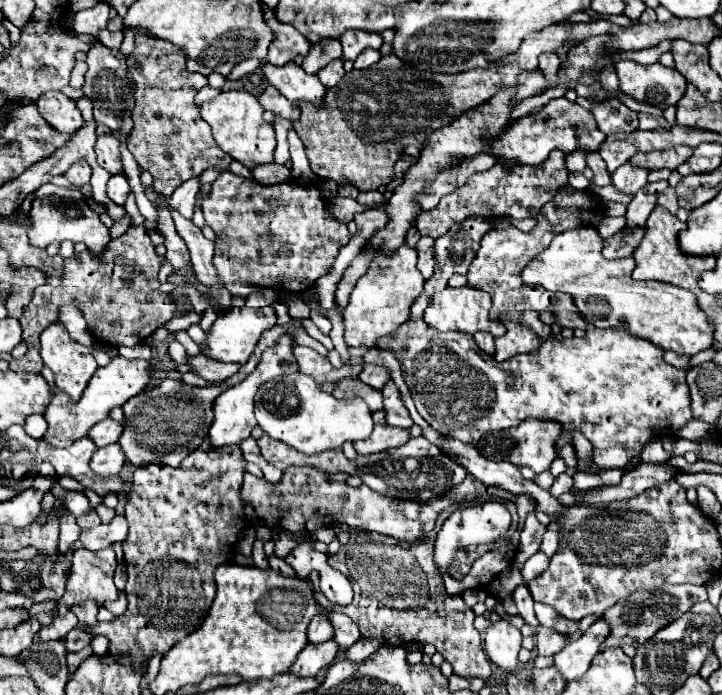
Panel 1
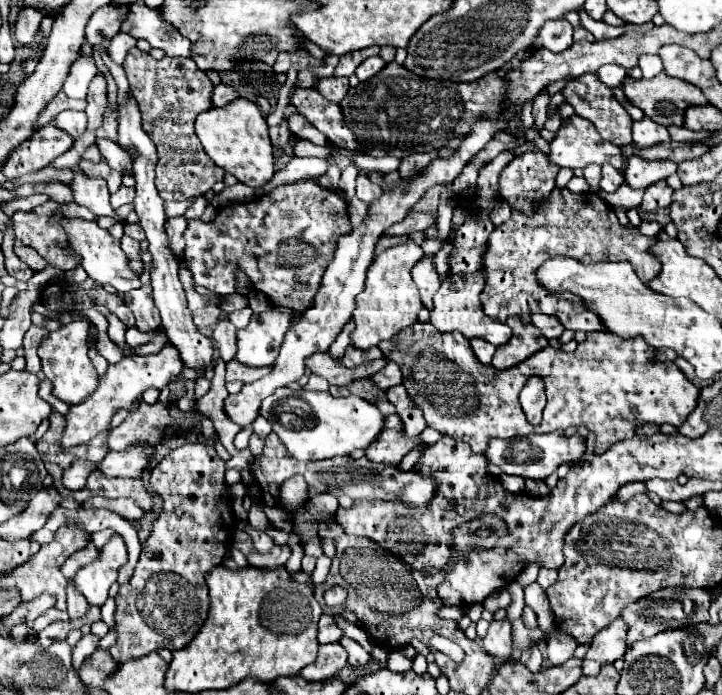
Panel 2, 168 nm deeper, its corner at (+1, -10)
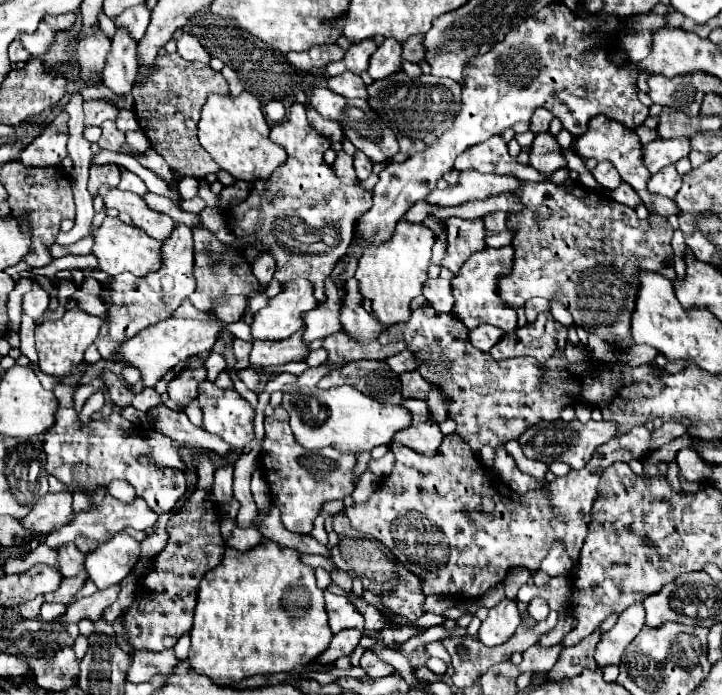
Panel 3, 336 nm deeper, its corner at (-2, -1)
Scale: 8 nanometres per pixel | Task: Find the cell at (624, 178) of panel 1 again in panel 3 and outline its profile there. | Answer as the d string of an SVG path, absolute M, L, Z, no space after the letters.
M689 137L675 139L655 139L643 147L645 165L651 173L661 171L667 165L677 163L681 157L689 155Z

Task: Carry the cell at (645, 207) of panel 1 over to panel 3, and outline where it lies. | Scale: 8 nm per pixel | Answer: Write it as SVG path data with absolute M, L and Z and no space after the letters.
M669 165L669 167L661 169L661 173L655 173L649 179L649 191L651 193L659 193L659 195L665 195L665 197L675 197L679 189L681 189L681 175L677 173L675 165Z

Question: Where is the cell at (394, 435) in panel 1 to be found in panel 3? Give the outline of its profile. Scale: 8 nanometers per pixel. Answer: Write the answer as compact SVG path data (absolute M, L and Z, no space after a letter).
M403 399L403 405L413 413L413 427L399 431L395 435L395 441L401 441L409 449L423 453L427 457L433 457L439 453L439 445L445 439L439 431L439 425L431 421L429 407L425 401L419 399Z

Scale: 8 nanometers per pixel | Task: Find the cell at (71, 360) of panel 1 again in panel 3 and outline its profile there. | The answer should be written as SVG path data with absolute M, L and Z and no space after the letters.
M67 309L59 321L43 321L35 329L35 347L39 355L39 369L53 377L71 375L71 369L83 361L83 351L97 339L101 317L87 315L81 309Z

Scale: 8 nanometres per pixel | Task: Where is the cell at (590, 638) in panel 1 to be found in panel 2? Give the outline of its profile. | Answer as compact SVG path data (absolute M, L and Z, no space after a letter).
M616 618L610 626L600 630L594 636L584 660L582 660L582 674L596 676L604 664L614 662L626 652L626 624L624 620Z

